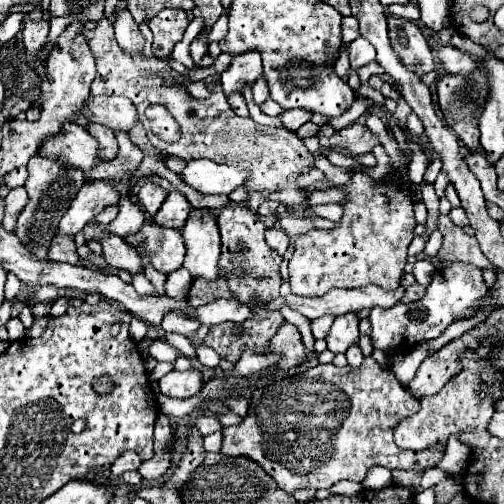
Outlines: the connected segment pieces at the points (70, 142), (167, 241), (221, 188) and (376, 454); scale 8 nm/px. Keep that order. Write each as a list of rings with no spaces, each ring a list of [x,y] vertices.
[[[78,124],[64,126],[64,130],[60,130],[60,134],[46,138],[38,150],[40,156],[58,154],[64,158],[66,164],[72,164],[72,166],[80,168],[82,172],[92,170],[100,162],[96,158],[96,152],[98,152],[96,140],[86,132],[84,126],[78,126]]]
[[[146,222],[136,234],[126,236],[126,240],[132,246],[142,246],[152,266],[162,274],[178,270],[184,262],[184,238],[174,228],[160,228],[152,222]]]
[[[188,160],[186,170],[182,170],[178,176],[200,194],[230,194],[244,184],[248,170],[216,164],[212,160]]]
[[[364,358],[360,368],[338,368],[334,364],[314,366],[302,374],[276,380],[270,386],[258,388],[252,394],[246,418],[230,428],[222,430],[222,454],[226,456],[246,456],[254,458],[286,492],[296,492],[300,488],[330,488],[340,480],[362,482],[368,468],[384,466],[390,470],[414,470],[422,472],[434,468],[446,446],[430,446],[426,450],[400,450],[394,442],[394,428],[400,420],[416,414],[420,410],[420,400],[412,398],[408,390],[396,380],[390,368],[382,368],[374,358]]]

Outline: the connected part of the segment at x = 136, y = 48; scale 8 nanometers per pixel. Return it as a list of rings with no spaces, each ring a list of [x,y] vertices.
[[[118,10],[114,20],[114,30],[116,30],[116,40],[124,52],[142,52],[144,38],[128,10]]]

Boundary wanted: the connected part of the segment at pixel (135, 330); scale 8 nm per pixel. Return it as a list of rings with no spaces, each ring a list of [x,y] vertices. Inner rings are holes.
[[[133,317],[129,324],[130,336],[137,343],[146,336],[147,329],[148,325],[137,317]]]

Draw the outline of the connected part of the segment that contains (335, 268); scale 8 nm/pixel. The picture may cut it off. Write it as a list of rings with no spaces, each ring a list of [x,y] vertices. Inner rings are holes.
[[[360,172],[354,174],[352,182],[348,186],[344,186],[342,190],[348,194],[348,202],[342,204],[344,206],[344,218],[340,220],[340,226],[332,228],[332,230],[310,230],[310,232],[298,236],[296,242],[294,242],[294,254],[290,258],[290,286],[292,286],[292,292],[296,296],[324,296],[332,288],[364,288],[368,284],[376,284],[376,286],[382,286],[386,290],[394,290],[396,286],[400,286],[400,278],[404,274],[404,264],[406,264],[406,250],[408,250],[408,246],[410,246],[410,242],[414,238],[412,230],[416,226],[414,210],[412,210],[414,202],[410,198],[410,194],[398,182],[376,182],[368,174],[360,174]]]

